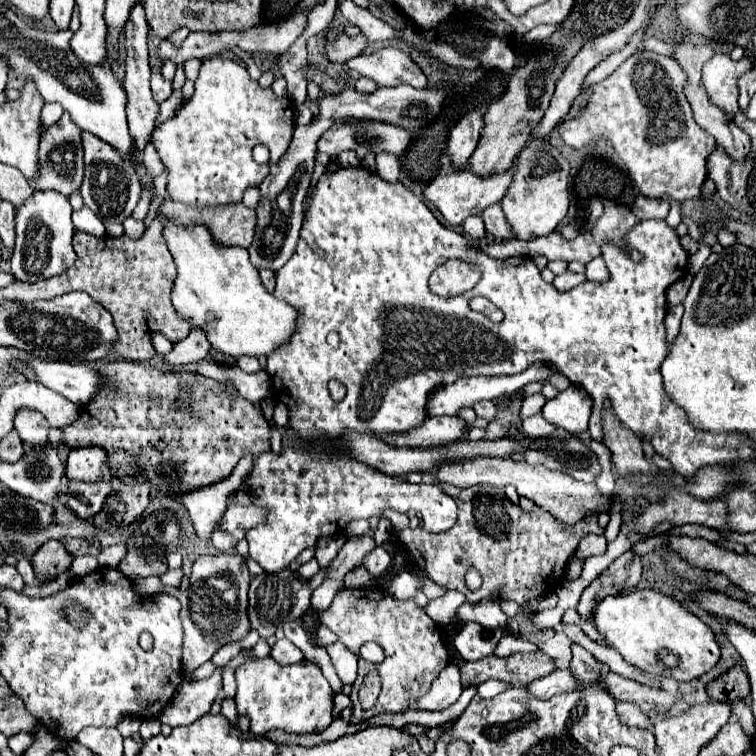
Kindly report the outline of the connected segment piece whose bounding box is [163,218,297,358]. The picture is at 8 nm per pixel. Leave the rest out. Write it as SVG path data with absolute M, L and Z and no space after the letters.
M171 218L163 220L163 238L165 238L169 252L175 260L175 266L177 266L177 278L175 278L173 290L171 290L173 306L175 306L179 316L183 316L191 322L193 328L205 330L207 340L209 340L213 350L223 352L225 356L233 356L233 358L267 356L277 346L281 346L289 340L289 336L295 330L297 312L295 312L293 306L277 300L273 294L269 294L263 288L263 284L259 280L259 272L257 272L255 266L251 266L249 254L247 254L245 248L219 244L213 238L211 230L201 222L181 226L181 224L173 222Z

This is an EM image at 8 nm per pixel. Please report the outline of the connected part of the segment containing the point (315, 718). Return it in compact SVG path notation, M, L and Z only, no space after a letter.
M271 656L263 660L249 660L237 668L235 680L237 710L239 716L247 716L251 720L253 734L267 734L269 730L283 730L287 734L323 732L333 720L331 708L335 692L321 674L321 668L313 662L305 660L299 664L281 666Z

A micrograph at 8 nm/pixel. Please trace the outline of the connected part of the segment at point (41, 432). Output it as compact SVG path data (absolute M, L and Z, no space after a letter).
M19 410L19 416L15 416L15 430L23 438L25 444L33 448L45 448L49 446L49 430L51 424L47 418L35 410Z

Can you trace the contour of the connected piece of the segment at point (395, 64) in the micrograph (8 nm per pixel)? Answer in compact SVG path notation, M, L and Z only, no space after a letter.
M379 48L377 52L369 54L369 56L357 56L353 60L347 62L347 66L355 72L359 72L365 78L371 78L377 86L401 86L401 84L409 84L413 88L427 88L427 78L421 72L421 68L411 60L409 54L405 54L399 48Z

